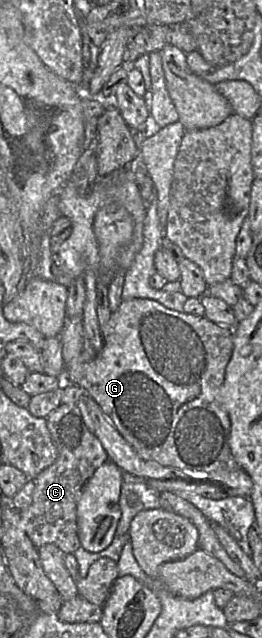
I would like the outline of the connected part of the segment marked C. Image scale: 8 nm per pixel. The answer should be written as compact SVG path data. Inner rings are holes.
M62 403L46 418L52 440L58 450L56 461L44 469L34 482L31 505L20 511L23 530L37 549L53 544L65 554L81 547L77 526L77 502L86 482L94 472L109 461L109 456L97 436L85 424L75 405Z

